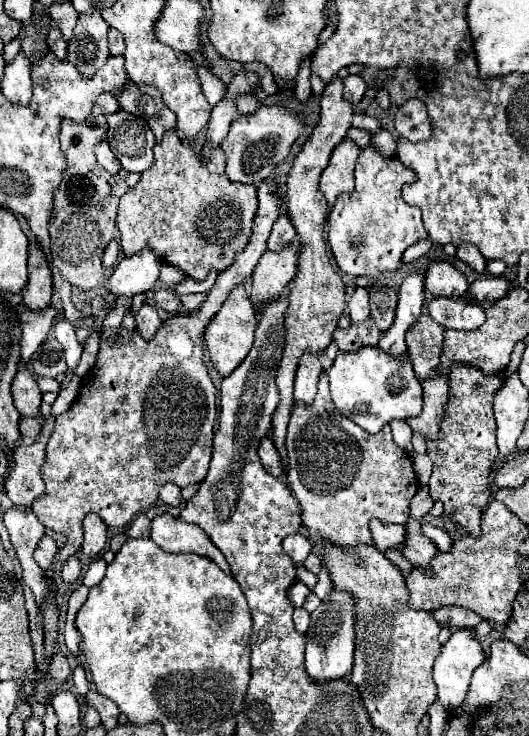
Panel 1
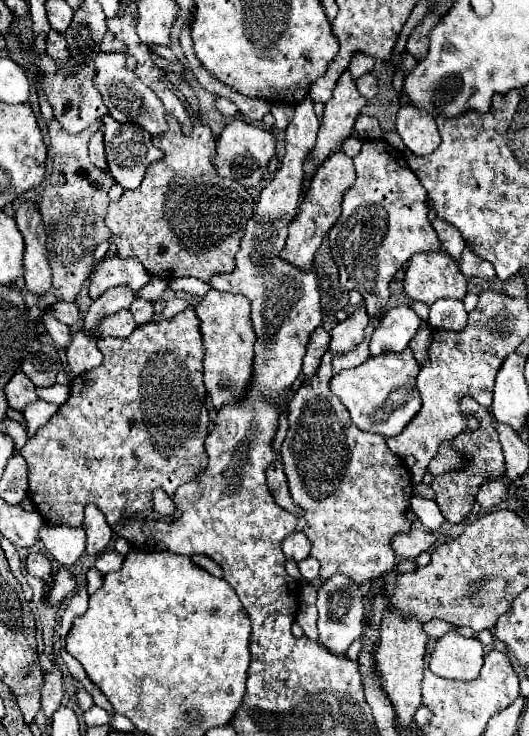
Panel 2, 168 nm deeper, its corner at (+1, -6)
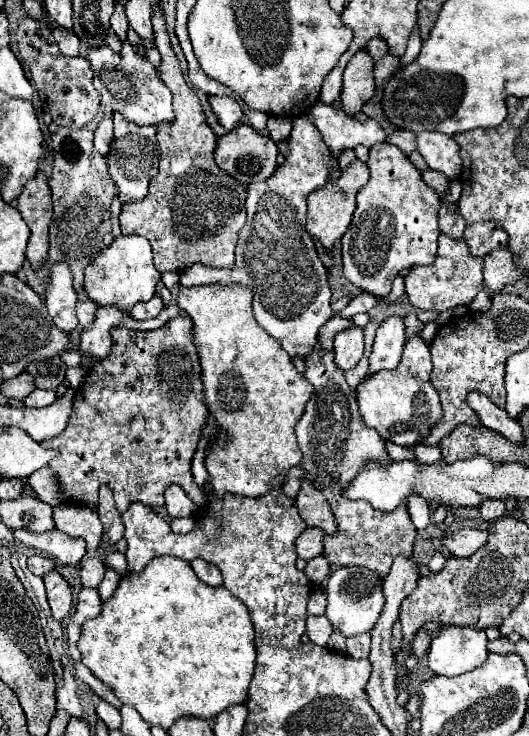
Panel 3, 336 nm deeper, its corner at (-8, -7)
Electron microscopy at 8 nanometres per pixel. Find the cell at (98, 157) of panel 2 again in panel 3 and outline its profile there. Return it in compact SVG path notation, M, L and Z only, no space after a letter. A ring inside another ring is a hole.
M104 120L98 124L96 134L94 134L94 146L102 156L108 156L110 150L110 142L112 142L112 122Z

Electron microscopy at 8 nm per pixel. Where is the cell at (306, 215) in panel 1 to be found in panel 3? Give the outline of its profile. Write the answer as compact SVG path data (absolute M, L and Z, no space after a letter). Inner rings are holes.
M360 50L352 56L350 64L344 70L344 86L342 86L342 110L348 116L354 116L362 110L362 106L374 96L374 62L366 50Z

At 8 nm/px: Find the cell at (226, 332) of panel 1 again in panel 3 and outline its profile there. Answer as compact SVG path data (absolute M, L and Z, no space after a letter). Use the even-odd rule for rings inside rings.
M180 286L178 306L194 322L194 340L202 364L204 394L210 414L216 418L218 428L230 434L228 442L214 442L206 454L206 468L210 472L210 490L216 496L224 492L242 496L262 496L270 490L270 480L280 472L300 464L302 452L296 442L294 426L302 418L304 406L312 396L312 384L298 374L288 352L276 338L264 332L252 314L252 292L242 286Z

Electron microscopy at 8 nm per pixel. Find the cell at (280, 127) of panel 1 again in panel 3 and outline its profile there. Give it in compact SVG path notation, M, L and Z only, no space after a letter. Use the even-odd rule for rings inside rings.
M240 124L238 128L224 134L218 140L218 146L216 146L216 152L214 152L216 164L244 186L248 186L250 182L268 180L268 176L272 176L272 172L276 170L276 156L278 156L278 148L276 148L274 140L266 134L256 132L248 124Z

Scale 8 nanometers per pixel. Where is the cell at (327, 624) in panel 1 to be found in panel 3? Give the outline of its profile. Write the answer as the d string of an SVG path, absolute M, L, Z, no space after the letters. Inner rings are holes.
M346 566L338 568L326 584L328 606L324 616L330 620L334 630L340 630L344 636L358 636L362 632L370 632L382 612L384 596L382 596L382 580L368 568Z

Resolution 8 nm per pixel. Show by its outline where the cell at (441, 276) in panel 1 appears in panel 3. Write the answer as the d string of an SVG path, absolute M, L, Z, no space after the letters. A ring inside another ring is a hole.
M440 236L438 238L438 256L434 260L432 266L414 266L410 270L410 274L406 276L406 296L408 300L420 308L420 310L446 310L446 308L452 308L452 306L458 306L458 304L464 304L468 306L474 296L482 290L482 260L480 258L474 258L468 250L468 244L464 240L452 240L450 236Z

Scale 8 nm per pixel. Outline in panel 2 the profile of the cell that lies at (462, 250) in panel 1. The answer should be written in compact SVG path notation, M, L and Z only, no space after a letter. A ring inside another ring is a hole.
M439 217L433 219L433 229L437 231L437 237L439 237L443 249L445 249L453 259L459 261L459 259L461 259L461 253L463 253L463 247L465 247L465 241L463 241L459 229L453 227L449 221L439 219Z

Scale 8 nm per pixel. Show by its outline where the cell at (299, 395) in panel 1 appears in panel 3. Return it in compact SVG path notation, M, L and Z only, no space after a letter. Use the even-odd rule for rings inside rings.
M334 316L330 318L322 328L320 328L320 334L318 334L318 344L322 344L322 348L332 350L334 346L334 336L342 330L346 330L348 326L352 326L352 320L346 320L346 318L340 318L340 316Z

